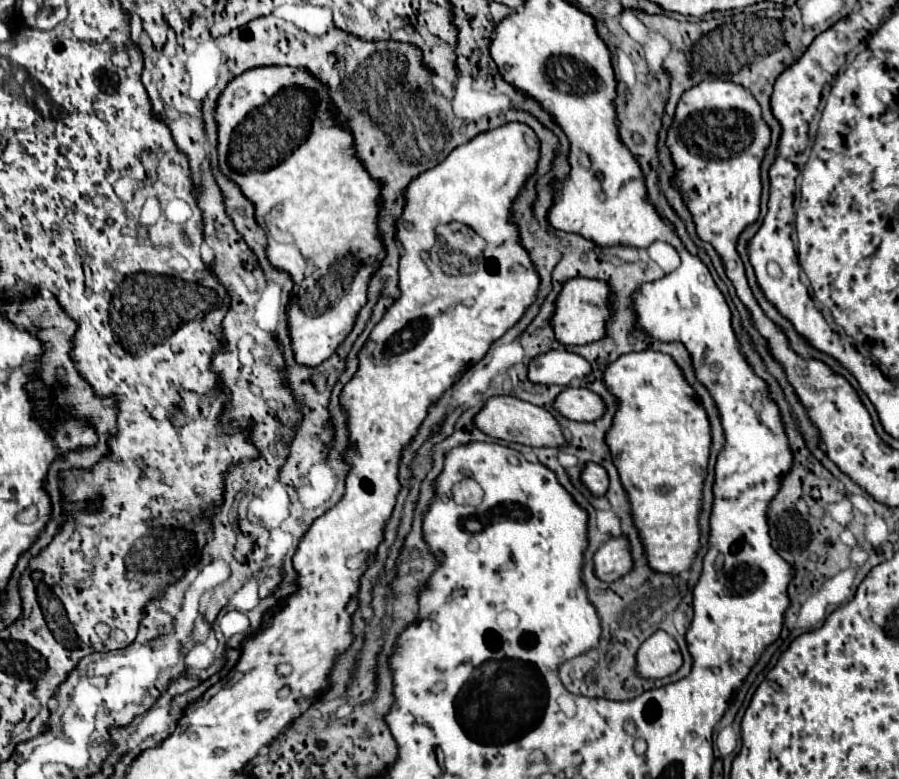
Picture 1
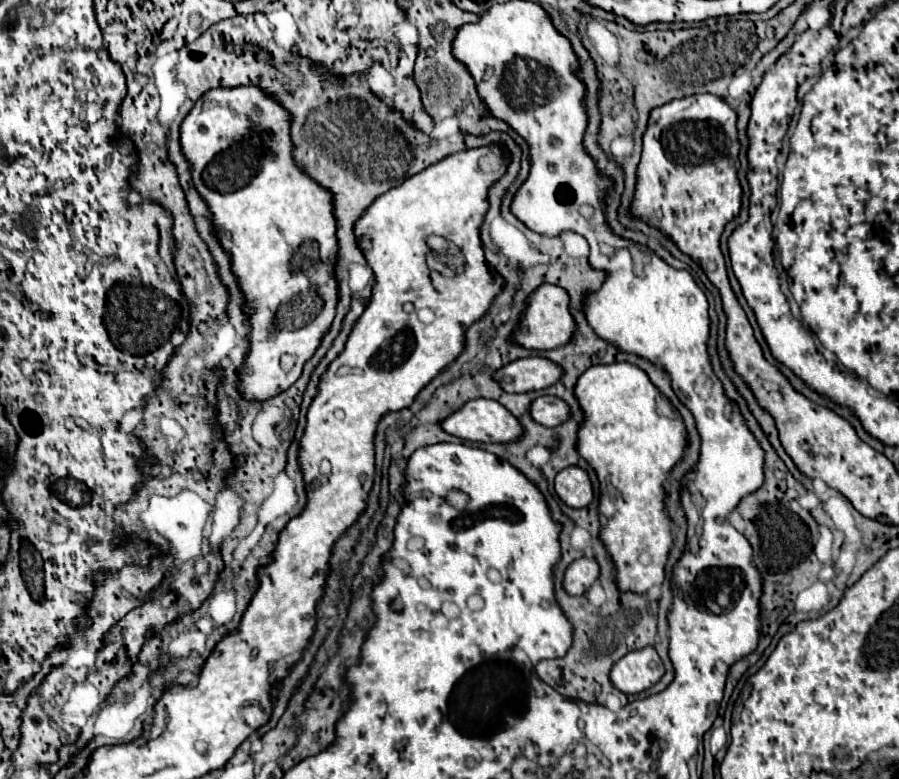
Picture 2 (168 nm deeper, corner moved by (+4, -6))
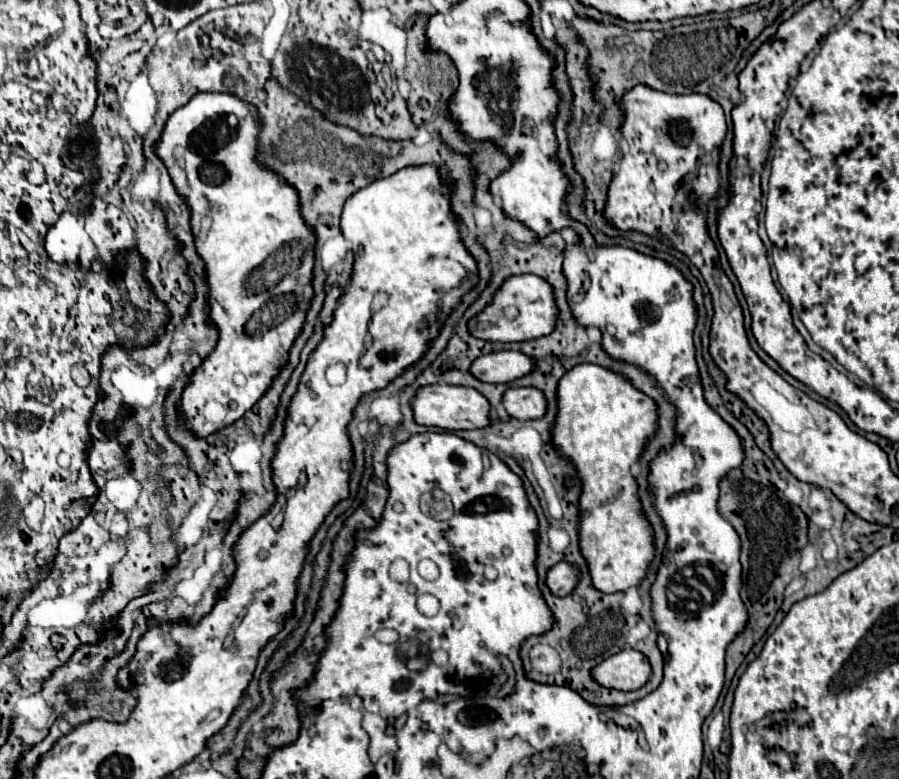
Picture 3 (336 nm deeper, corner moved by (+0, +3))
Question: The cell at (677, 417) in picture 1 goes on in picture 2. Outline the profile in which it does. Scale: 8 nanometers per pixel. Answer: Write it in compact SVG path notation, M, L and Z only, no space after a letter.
M628 362L588 368L576 382L576 398L584 414L584 424L580 424L576 450L594 468L600 482L598 512L608 518L606 524L600 528L600 540L616 568L616 588L620 588L620 592L644 594L652 586L662 584L664 566L672 548L670 520L664 512L666 494L662 490L662 482L672 466L682 458L686 446L684 422L680 414L668 404L668 400L660 394L660 390L648 380L646 372Z

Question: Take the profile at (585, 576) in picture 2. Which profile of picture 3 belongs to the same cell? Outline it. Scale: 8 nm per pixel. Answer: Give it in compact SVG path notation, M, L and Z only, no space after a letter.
M556 563L550 571L548 571L548 577L546 577L546 583L548 587L552 589L554 595L558 597L564 597L568 593L574 591L574 587L578 585L580 581L580 569L576 565L570 565L570 563Z

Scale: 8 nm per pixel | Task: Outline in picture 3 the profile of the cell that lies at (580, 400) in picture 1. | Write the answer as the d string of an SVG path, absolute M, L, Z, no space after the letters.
M510 387L504 393L502 405L506 407L508 415L528 421L528 419L542 419L548 409L548 401L544 393L536 387Z

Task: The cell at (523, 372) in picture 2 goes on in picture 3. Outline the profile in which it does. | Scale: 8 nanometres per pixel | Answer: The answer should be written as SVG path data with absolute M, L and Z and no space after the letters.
M496 351L472 363L472 375L486 383L510 383L536 369L536 359L522 351Z

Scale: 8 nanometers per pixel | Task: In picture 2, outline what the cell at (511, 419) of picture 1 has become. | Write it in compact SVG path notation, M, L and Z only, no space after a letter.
M488 398L468 400L460 410L444 418L440 426L444 432L458 436L462 440L470 440L470 442L512 442L522 434L520 422L502 404L498 404L496 400L488 400Z

